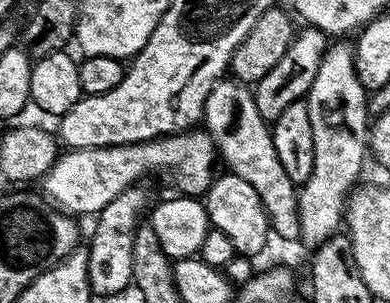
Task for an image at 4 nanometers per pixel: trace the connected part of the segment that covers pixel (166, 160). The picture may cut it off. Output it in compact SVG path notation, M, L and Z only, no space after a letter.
M187 130L172 136L159 136L156 140L145 140L139 144L121 144L111 148L72 148L63 151L54 165L46 171L40 181L41 191L55 208L69 212L75 218L82 216L93 217L102 212L112 198L116 198L122 191L142 182L145 176L159 176L166 184L174 187L175 193L183 196L201 197L210 189L216 177L214 170L216 162L216 149L213 138L205 130Z

